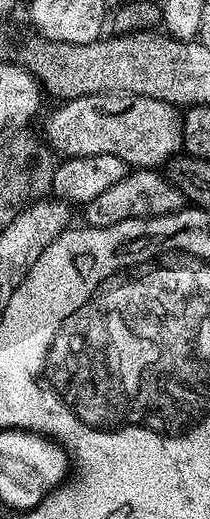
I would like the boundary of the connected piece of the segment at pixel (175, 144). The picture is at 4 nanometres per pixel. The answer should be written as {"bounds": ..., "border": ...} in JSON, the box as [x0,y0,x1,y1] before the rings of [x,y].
{"bounds":[48,92,183,170],"border":[[[102,92],[98,96],[81,96],[75,100],[68,100],[58,106],[58,109],[50,116],[48,140],[59,153],[66,152],[62,154],[67,157],[116,154],[116,158],[120,158],[131,169],[154,170],[175,159],[183,151],[183,117],[183,113],[175,105],[163,100],[147,96],[132,96],[124,92]]]}

